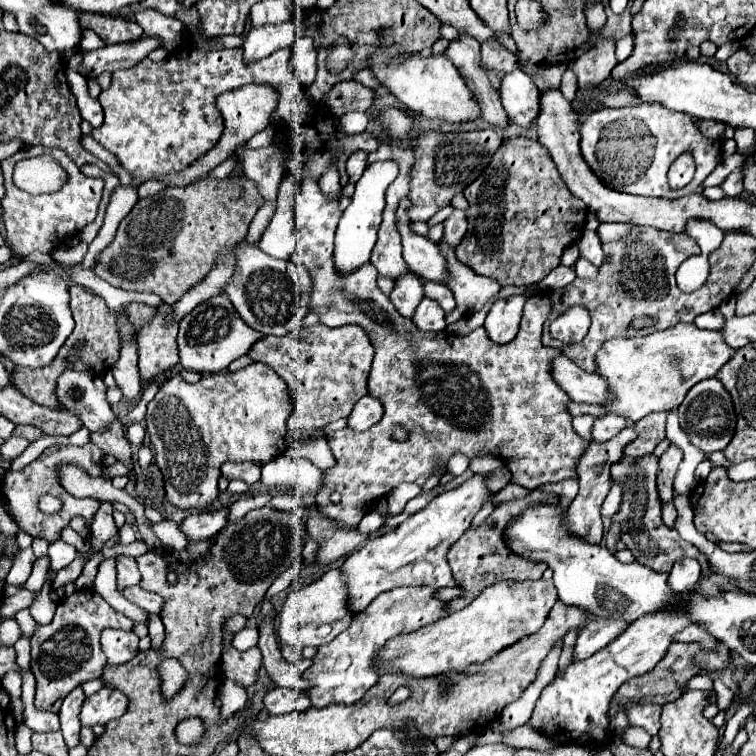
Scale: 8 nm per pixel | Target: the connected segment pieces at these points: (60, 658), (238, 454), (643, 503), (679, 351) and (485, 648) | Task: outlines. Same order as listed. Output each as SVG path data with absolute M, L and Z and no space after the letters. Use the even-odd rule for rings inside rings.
M75 592L57 604L57 612L51 624L39 626L31 638L31 672L37 680L35 708L51 710L53 704L61 704L61 696L67 696L79 684L99 678L107 658L101 650L101 630L103 628L121 628L131 630L133 622L113 610L97 592ZM41 660L41 666L39 666Z
M253 362L237 372L205 374L197 384L187 384L181 376L167 380L147 406L147 436L151 440L155 462L163 472L165 498L183 510L205 510L219 496L221 464L227 460L267 462L285 450L287 420L293 412L287 384L261 362Z
M645 454L645 456L633 458L633 460L623 456L617 462L625 462L627 466L617 476L617 482L623 486L623 502L617 510L617 514L613 516L613 520L621 522L621 540L633 552L635 560L655 572L669 572L677 558L691 556L691 558L699 558L703 570L707 570L707 558L703 558L703 554L699 554L699 550L695 550L695 546L691 546L689 542L683 542L683 538L679 538L677 530L667 528L661 520L661 502L659 502L659 494L657 494L657 486L655 486L659 458L655 454Z
M679 324L663 332L653 332L649 336L613 338L605 342L597 354L597 374L609 380L609 388L613 392L613 400L605 404L607 412L623 414L631 422L637 422L651 412L675 410L683 402L691 386L695 386L705 378L715 376L719 368L725 366L725 362L729 362L733 356L735 356L735 348L727 346L727 342L723 340L723 330L701 330L695 324Z
M501 580L479 592L479 596L459 612L453 612L423 630L393 638L379 654L383 672L401 670L409 676L435 676L463 672L471 662L485 662L491 654L511 646L527 634L539 630L557 602L551 580Z

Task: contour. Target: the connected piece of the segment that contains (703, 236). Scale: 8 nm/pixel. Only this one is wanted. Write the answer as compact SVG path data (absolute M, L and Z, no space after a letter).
M691 218L691 220L687 220L685 234L691 236L699 244L699 248L701 248L703 254L713 252L721 244L721 240L723 240L721 230L713 222L707 222L703 218Z

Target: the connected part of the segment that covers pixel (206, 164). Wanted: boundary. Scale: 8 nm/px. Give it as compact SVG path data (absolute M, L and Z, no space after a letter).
M247 84L247 86L239 88L239 90L231 90L231 92L221 94L215 104L217 104L217 110L221 112L221 116L225 120L225 130L223 130L223 136L217 142L217 146L213 150L209 150L203 158L199 158L197 162L193 162L193 166L189 166L183 174L173 174L171 178L157 178L157 180L165 182L169 186L187 186L187 184L197 182L203 174L207 174L219 162L223 162L225 158L229 158L239 144L247 142L253 134L261 132L271 122L271 118L275 114L275 108L277 108L277 102L279 102L279 94L269 84Z

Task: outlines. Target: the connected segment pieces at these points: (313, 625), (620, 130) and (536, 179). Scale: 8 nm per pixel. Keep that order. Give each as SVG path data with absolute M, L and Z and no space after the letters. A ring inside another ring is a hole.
M333 568L313 584L293 590L287 596L279 616L279 628L277 628L277 636L281 638L283 646L291 644L297 648L305 648L305 646L317 648L325 642L331 642L337 634L341 634L351 624L355 614L349 610L347 582L343 580L343 576L345 574L339 568Z
M643 104L633 108L599 108L591 112L579 128L581 134L581 154L587 160L589 168L597 174L597 178L619 192L639 194L639 196L659 196L659 198L679 198L691 192L701 194L703 180L715 170L721 160L721 142L707 140L699 128L695 126L693 118L667 110L661 104ZM691 150L697 162L695 178L679 190L669 188L667 170L673 160Z
M509 138L501 144L483 174L465 188L465 196L469 200L469 230L457 246L457 258L477 274L495 278L501 286L529 286L547 276L555 266L559 266L563 250L575 244L585 228L585 202L567 190L555 162L551 162L551 156L547 154L547 148L529 138Z

